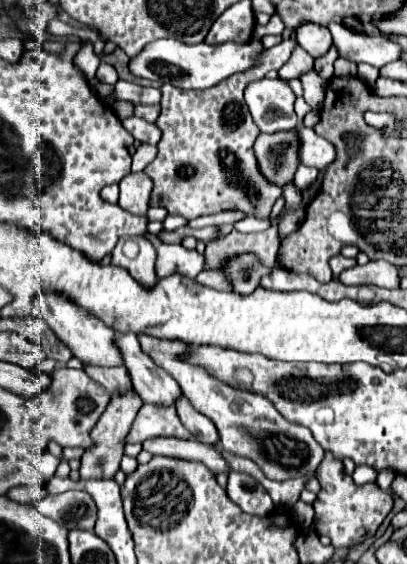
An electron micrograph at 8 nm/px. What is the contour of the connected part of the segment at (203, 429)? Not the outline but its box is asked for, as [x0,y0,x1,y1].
[176,398,220,446]

